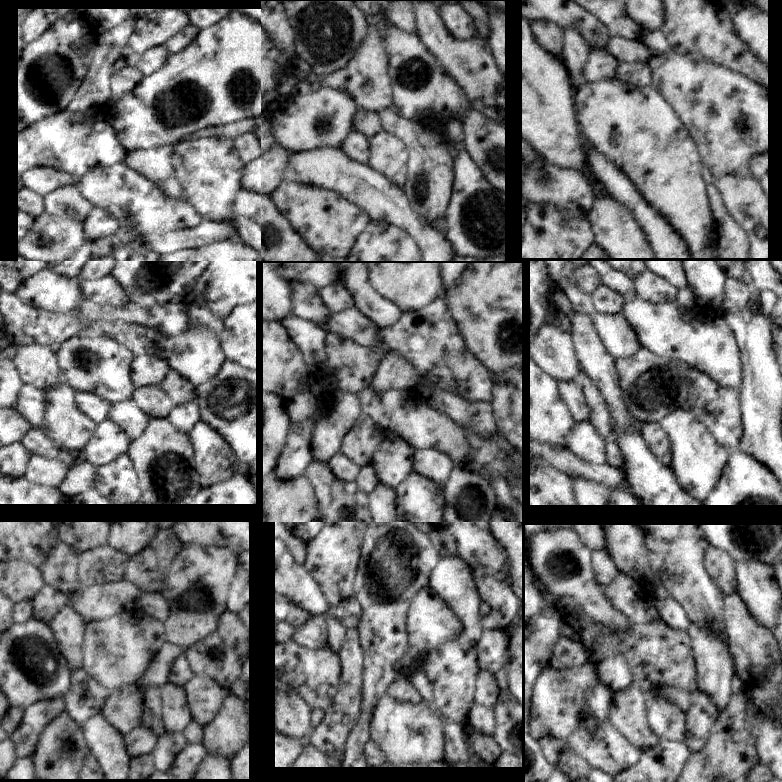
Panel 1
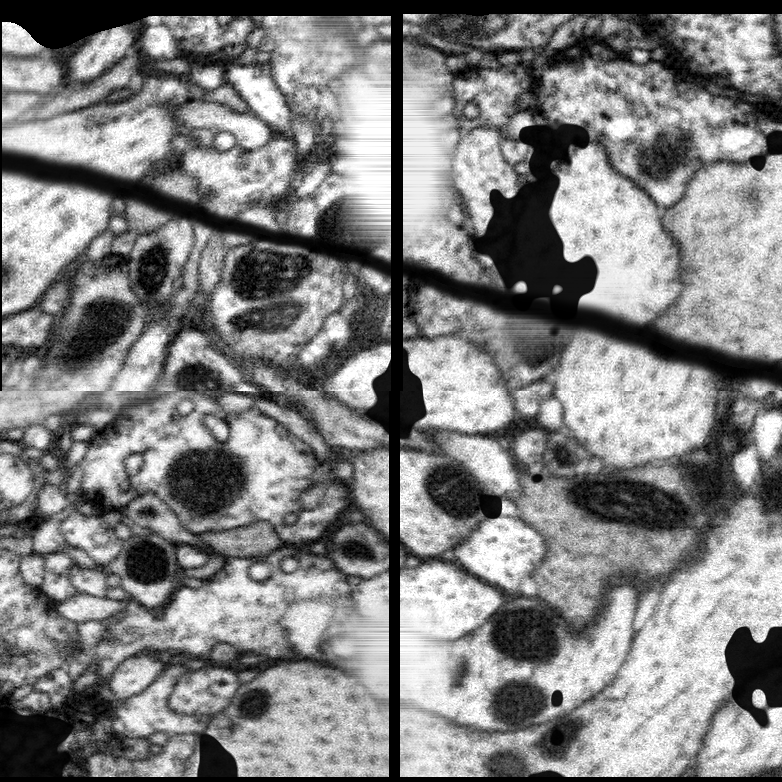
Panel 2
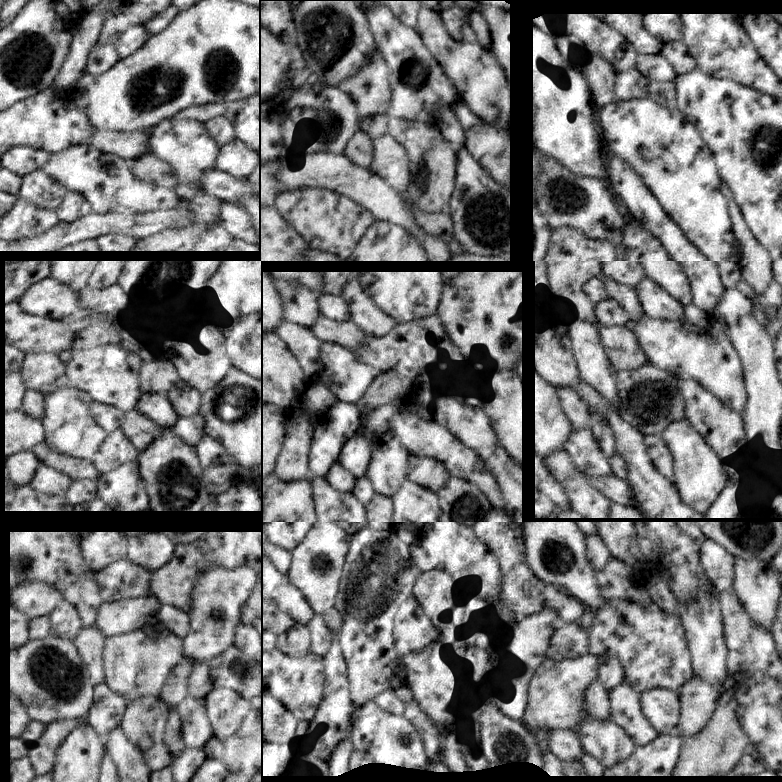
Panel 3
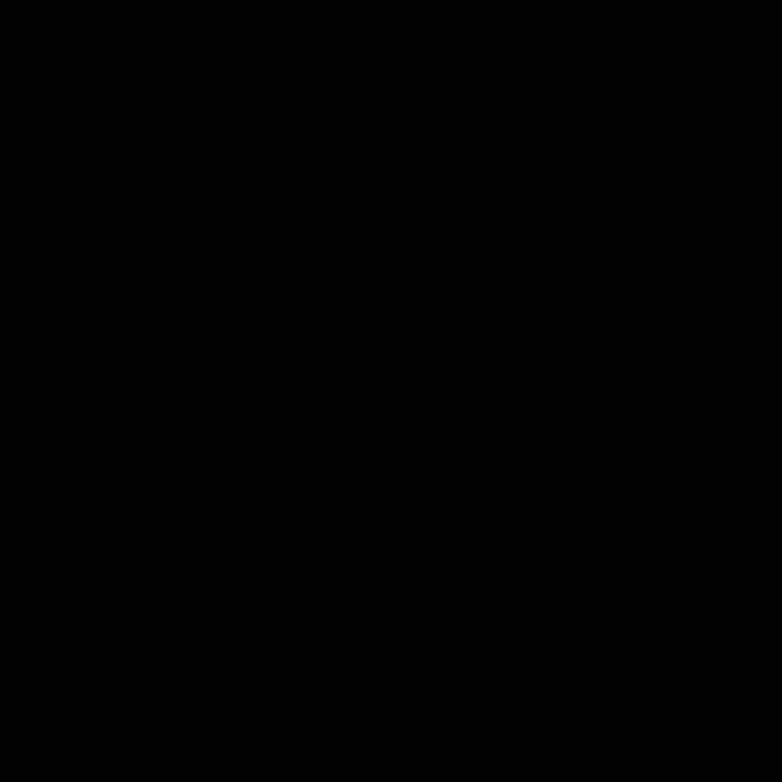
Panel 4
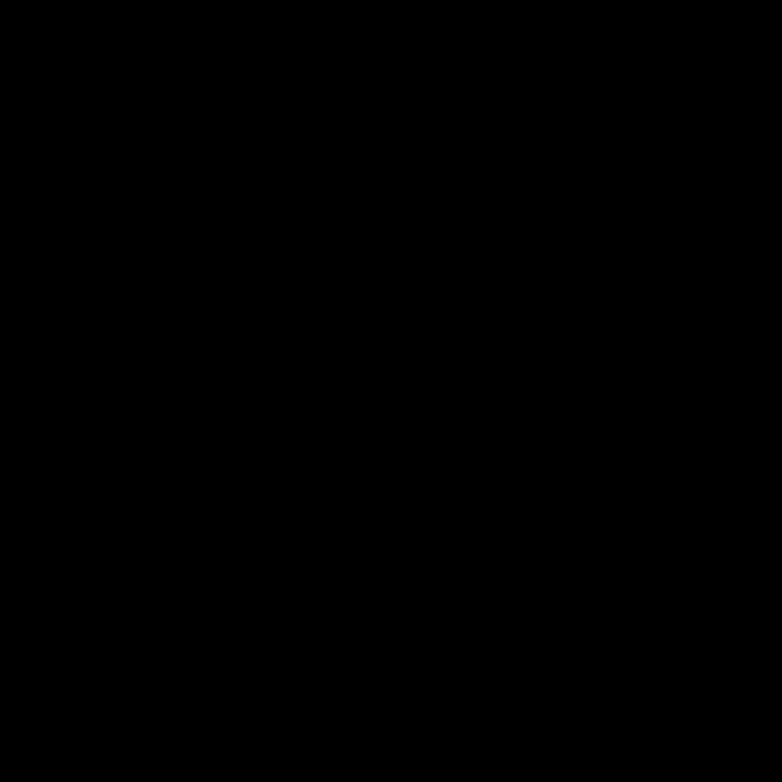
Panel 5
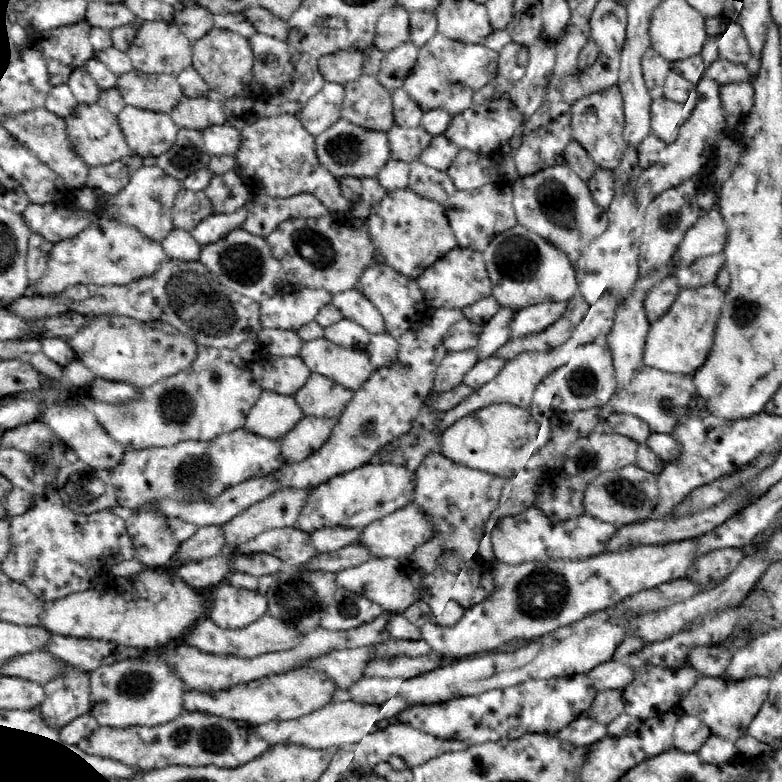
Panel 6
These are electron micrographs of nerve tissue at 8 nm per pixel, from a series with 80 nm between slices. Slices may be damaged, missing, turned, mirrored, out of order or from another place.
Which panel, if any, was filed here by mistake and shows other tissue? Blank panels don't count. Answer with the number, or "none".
2

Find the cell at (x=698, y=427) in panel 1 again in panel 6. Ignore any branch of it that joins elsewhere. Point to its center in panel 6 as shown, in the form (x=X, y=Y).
(x=269, y=634)

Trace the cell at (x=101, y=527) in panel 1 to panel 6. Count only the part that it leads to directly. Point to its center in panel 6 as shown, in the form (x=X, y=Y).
(x=341, y=67)

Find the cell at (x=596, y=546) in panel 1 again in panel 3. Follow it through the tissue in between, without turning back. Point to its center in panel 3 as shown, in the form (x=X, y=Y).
(x=586, y=500)

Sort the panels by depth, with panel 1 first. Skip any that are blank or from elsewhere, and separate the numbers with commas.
1, 3, 6

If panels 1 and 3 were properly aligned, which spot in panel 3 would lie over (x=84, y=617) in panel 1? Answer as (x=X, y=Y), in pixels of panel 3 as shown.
(x=106, y=631)

